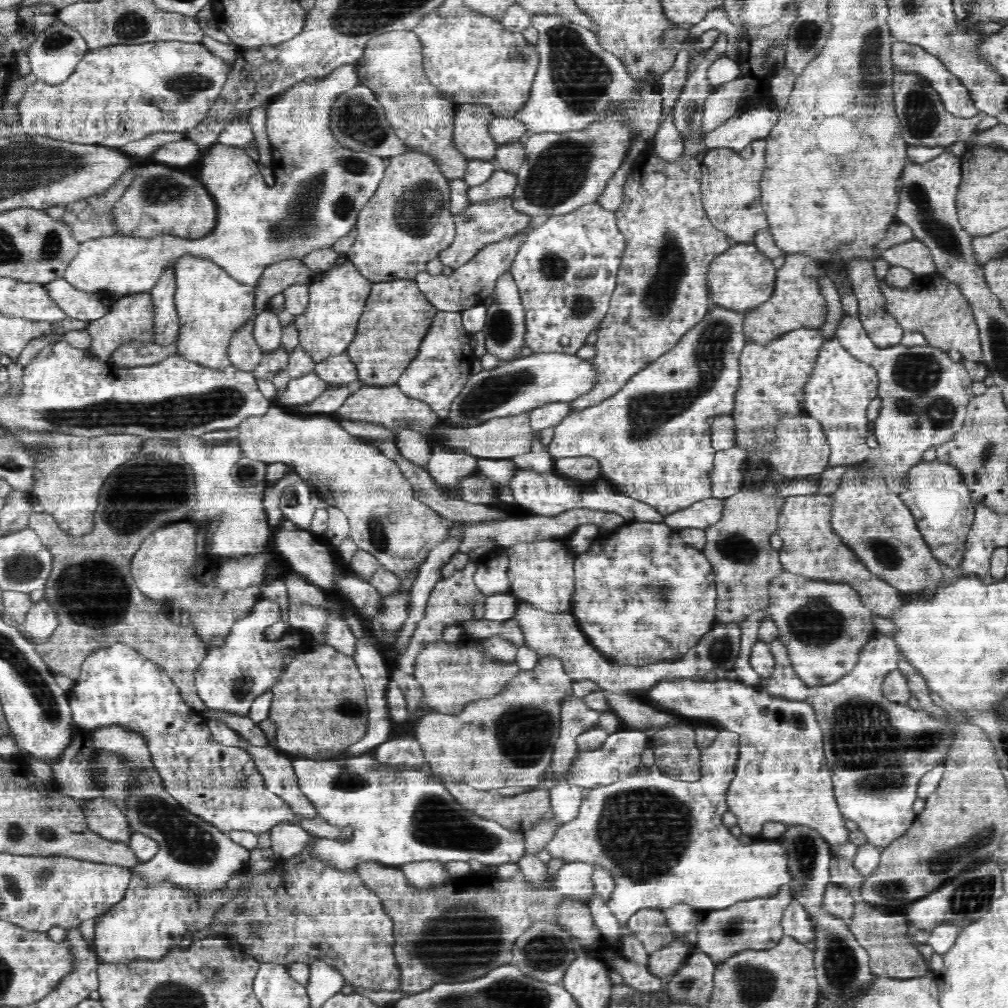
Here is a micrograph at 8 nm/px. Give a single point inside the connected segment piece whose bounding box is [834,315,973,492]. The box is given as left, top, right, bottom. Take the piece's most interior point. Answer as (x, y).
(923, 394)

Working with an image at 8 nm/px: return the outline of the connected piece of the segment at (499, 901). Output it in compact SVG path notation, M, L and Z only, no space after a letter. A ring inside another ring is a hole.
M376 860L360 862L356 869L360 871L364 883L378 891L384 899L384 909L394 918L396 927L397 960L402 967L404 990L408 994L424 992L435 988L436 984L460 984L484 976L500 964L511 963L512 947L523 930L533 920L556 922L553 916L554 905L560 893L551 887L551 880L546 888L536 888L527 880L522 868L513 872L507 879L496 878L493 874L472 872L467 877L455 878L442 886L417 887L406 877L399 867L383 865Z

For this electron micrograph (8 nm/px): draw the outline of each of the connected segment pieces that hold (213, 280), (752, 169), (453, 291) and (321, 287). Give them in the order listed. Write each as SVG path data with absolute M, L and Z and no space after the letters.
M184 253L177 260L176 308L180 317L178 354L202 366L222 367L230 365L227 345L234 330L252 314L255 287L232 277L210 258Z
M766 139L752 142L753 154L742 158L739 151L728 148L708 149L702 160L702 203L710 223L735 243L753 243L757 235L771 230L762 207L761 186L765 169Z
M516 236L511 240L494 243L481 248L476 256L462 264L460 268L453 270L452 274L433 274L433 272L422 272L416 277L420 290L426 295L438 310L452 313L461 313L475 304L482 303L490 297L495 289L495 280L502 272L511 270L512 260L516 251L520 248L522 238Z
M348 259L342 266L334 266L334 268L313 273L306 306L291 323L300 336L299 347L314 362L322 362L348 348L356 334L357 318L360 316L372 283Z

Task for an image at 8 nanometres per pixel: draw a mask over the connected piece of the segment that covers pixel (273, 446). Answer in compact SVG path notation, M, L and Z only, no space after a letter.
M275 405L266 416L247 418L238 427L240 432L236 442L242 453L268 465L281 463L294 467L295 473L312 486L314 496L346 513L349 534L357 546L372 553L396 576L403 575L405 571L402 570L420 566L429 548L443 537L451 523L416 498L395 462L364 441L354 439L350 433L343 431L339 420L329 414L296 413L291 408Z

